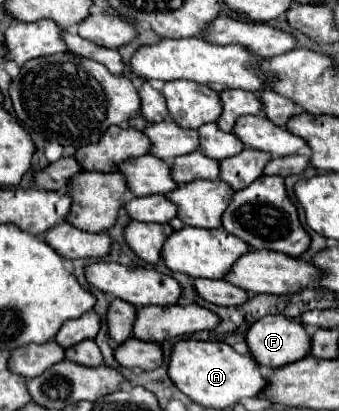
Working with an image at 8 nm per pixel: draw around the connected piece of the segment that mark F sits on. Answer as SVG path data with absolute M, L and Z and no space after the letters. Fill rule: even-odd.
M282 314L264 316L256 324L252 324L252 328L248 330L246 342L256 362L260 366L270 366L270 368L282 368L286 364L292 364L294 360L306 358L312 348L312 336L306 332L304 324L300 320L294 320Z

